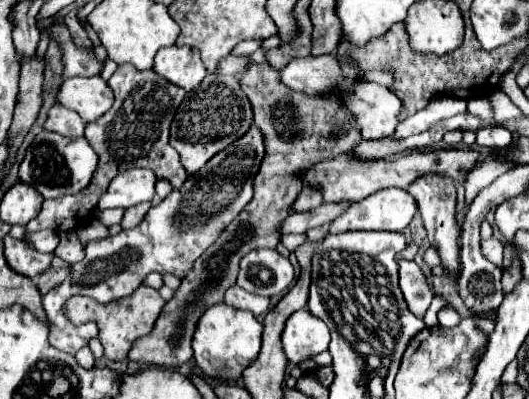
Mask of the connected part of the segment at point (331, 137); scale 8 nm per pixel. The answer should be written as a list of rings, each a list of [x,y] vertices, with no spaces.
[[[252,64],[252,68],[240,74],[238,80],[250,98],[254,124],[262,130],[266,144],[266,156],[254,180],[254,198],[208,248],[208,252],[196,260],[192,272],[184,276],[180,288],[174,292],[174,298],[166,302],[154,330],[132,344],[128,358],[134,362],[173,369],[188,362],[192,358],[190,344],[196,324],[200,316],[210,306],[222,302],[224,292],[236,284],[240,258],[254,248],[276,248],[280,240],[278,226],[290,214],[290,206],[302,188],[302,178],[298,174],[310,170],[322,160],[350,152],[362,140],[356,120],[344,112],[338,94],[304,96],[302,92],[280,84],[278,72],[268,64]]]

